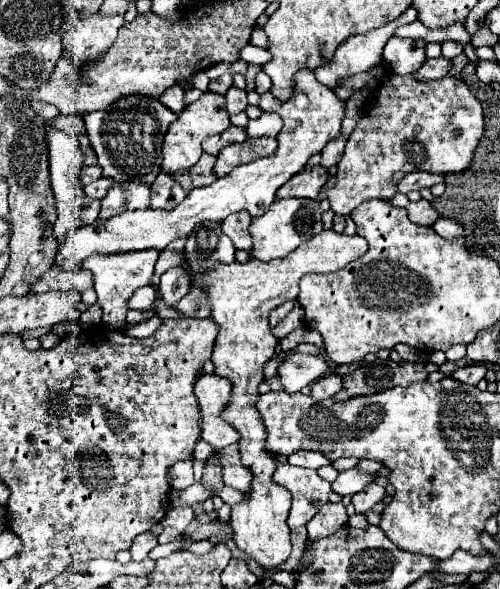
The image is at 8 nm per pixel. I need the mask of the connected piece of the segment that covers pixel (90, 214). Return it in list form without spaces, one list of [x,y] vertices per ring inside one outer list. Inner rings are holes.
[[[48,127],[46,131],[48,131],[48,147],[50,147],[50,177],[52,177],[52,189],[54,189],[56,205],[58,205],[58,219],[54,223],[54,239],[58,243],[62,243],[62,241],[66,241],[66,237],[72,229],[90,225],[98,219],[100,201],[90,199],[84,193],[84,185],[80,181],[80,171],[82,171],[82,165],[84,165],[84,157],[80,153],[76,135],[68,135],[68,133],[56,131],[52,127]]]

